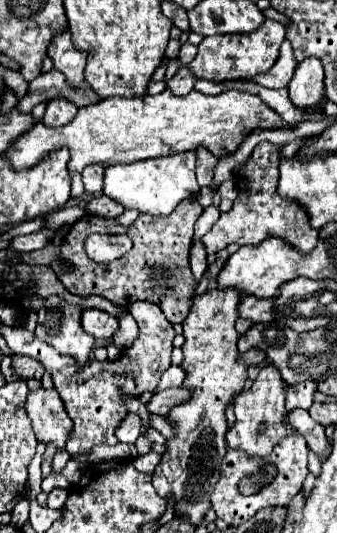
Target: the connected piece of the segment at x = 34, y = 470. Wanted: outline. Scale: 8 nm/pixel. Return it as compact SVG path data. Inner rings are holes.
M38 442L36 453L28 467L28 481L27 481L27 497L31 500L36 498L41 492L41 483L43 480L41 463L42 455L46 450L46 445Z

